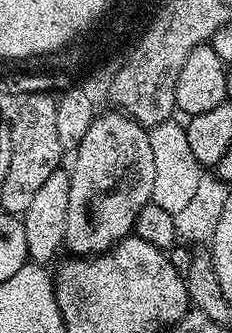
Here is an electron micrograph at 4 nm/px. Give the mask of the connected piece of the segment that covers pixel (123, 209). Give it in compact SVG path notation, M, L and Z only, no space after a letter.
M111 111L112 113L101 112L90 123L90 129L86 131L86 135L82 139L82 143L75 149L74 156L76 157L70 164L70 211L66 211L66 235L64 236L64 249L69 254L78 257L90 257L97 253L104 253L108 249L116 245L124 237L129 236L135 230L136 216L138 211L142 211L144 205L151 202L151 191L153 190L154 182L154 156L150 147L150 139L148 138L149 130L143 125L139 125L133 117L128 117L125 113L119 111Z

